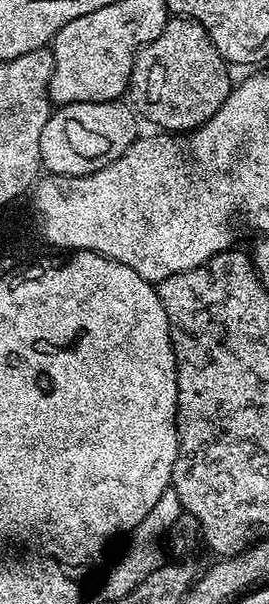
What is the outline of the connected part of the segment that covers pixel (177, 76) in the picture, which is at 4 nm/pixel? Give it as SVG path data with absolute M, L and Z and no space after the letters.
M186 19L168 20L165 31L161 31L157 39L143 46L135 57L129 82L129 98L131 97L132 101L130 104L142 120L144 117L159 128L156 130L166 131L171 135L180 135L179 133L186 129L186 133L194 131L213 117L230 95L233 80L231 81L227 74L227 69L229 70L228 62L224 61L223 56L213 47L209 35L199 24Z

